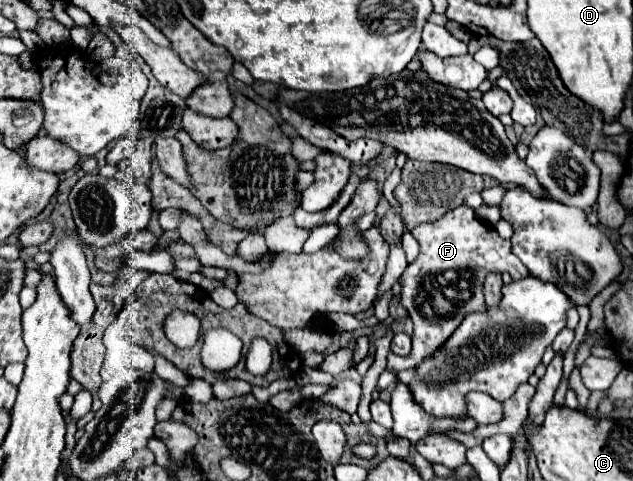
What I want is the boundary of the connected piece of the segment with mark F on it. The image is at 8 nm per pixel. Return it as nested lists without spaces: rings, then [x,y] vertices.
[[[466,204],[448,210],[436,222],[418,224],[412,230],[412,236],[420,242],[420,254],[400,276],[400,304],[408,310],[414,322],[412,354],[408,356],[410,364],[404,368],[434,356],[468,314],[486,310],[484,278],[488,272],[508,272],[514,280],[530,274],[512,254],[510,242],[502,240],[494,228],[480,222],[476,212]]]

